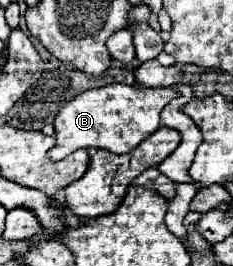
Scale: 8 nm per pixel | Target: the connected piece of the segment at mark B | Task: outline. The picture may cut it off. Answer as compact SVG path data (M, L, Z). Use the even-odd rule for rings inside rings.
M108 84L86 90L56 114L56 146L48 156L62 160L80 148L106 148L112 154L126 154L160 128L160 112L176 96L178 90L174 88L144 88L140 84Z

